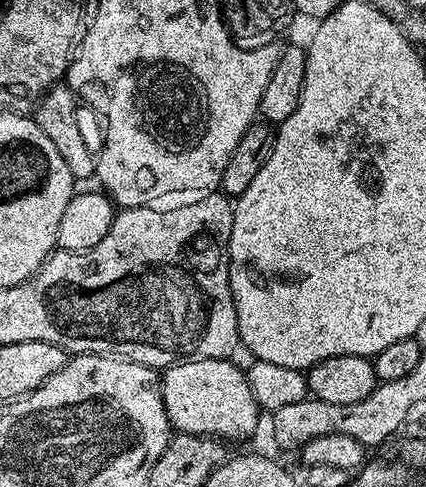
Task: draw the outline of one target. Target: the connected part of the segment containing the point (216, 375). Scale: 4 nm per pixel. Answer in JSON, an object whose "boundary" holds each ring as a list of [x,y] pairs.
{"boundary":[[[233,359],[224,360],[179,360],[171,364],[161,373],[162,397],[166,413],[171,425],[179,433],[190,432],[193,436],[213,436],[223,442],[230,440],[246,440],[258,428],[260,409],[256,398],[252,398],[252,390],[248,386],[248,378],[243,369],[233,364]]]}

